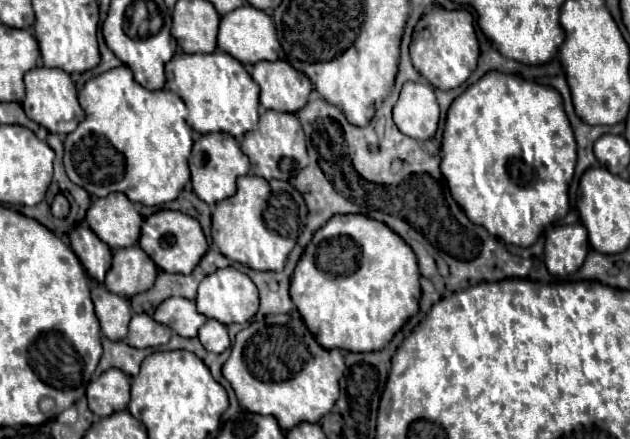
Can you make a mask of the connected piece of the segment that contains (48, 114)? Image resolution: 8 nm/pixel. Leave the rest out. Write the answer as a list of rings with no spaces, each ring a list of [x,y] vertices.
[[[35,67],[25,73],[25,87],[27,95],[23,99],[23,109],[29,119],[43,125],[47,131],[57,135],[71,133],[81,119],[85,117],[81,105],[77,103],[77,89],[71,77],[63,69],[47,69],[47,67]]]

